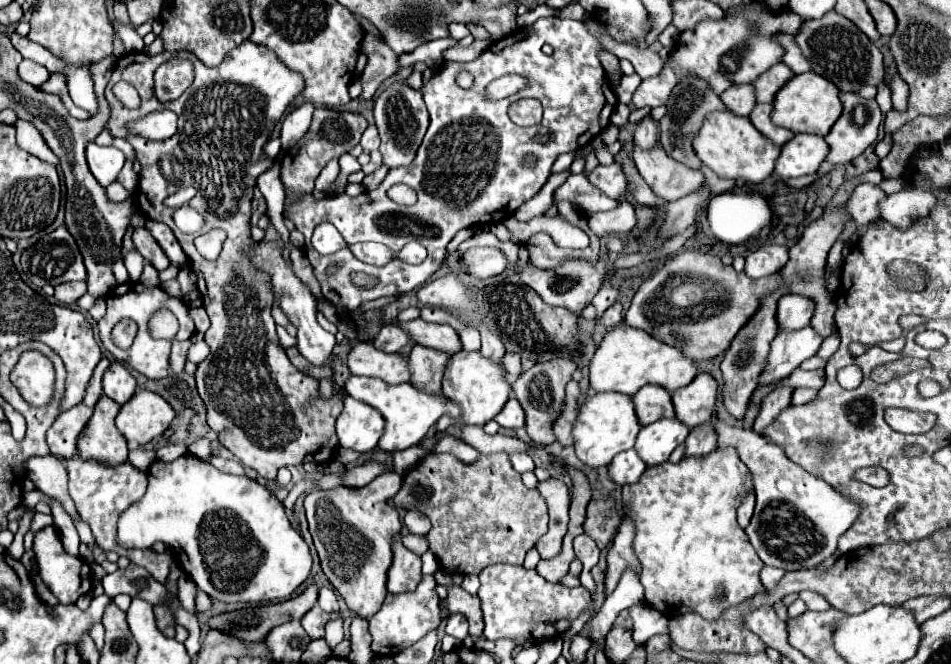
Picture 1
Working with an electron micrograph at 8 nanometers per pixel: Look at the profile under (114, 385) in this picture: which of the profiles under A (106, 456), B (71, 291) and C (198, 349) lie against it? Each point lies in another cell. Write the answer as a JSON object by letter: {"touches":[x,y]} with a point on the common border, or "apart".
{"A":{"touches":[112,399]},"B":"apart","C":"apart"}

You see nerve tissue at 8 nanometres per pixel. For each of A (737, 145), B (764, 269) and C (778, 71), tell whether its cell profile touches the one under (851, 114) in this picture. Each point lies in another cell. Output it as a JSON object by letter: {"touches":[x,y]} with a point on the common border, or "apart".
{"A":"apart","B":"apart","C":"apart"}

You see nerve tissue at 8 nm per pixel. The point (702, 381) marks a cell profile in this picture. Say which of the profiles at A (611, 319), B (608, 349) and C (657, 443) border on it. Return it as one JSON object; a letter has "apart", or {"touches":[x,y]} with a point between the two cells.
{"A":"apart","B":{"touches":[686,384]},"C":{"touches":[682,421]}}

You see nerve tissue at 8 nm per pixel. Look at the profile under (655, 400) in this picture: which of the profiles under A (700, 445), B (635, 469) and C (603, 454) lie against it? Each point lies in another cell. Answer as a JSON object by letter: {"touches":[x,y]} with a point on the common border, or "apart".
{"A":"apart","B":"apart","C":{"touches":[636,411]}}

